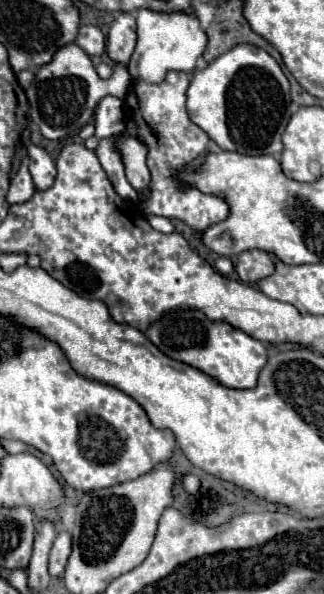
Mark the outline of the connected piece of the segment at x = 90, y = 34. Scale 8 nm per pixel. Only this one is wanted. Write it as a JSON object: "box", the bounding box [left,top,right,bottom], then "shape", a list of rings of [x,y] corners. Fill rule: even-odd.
{"box":[76,26,104,56],"shape":[[[80,26],[76,44],[90,56],[100,56],[104,52],[104,34],[96,26]]]}

